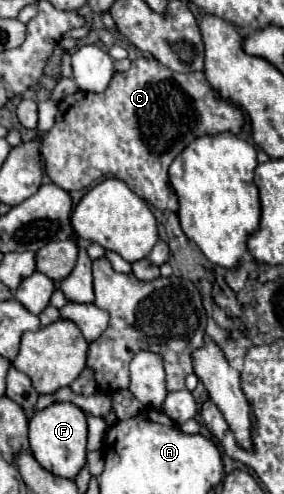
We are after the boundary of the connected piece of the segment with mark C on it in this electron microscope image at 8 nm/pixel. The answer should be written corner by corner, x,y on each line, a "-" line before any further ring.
139,57
129,71
113,75
105,93
77,91
59,103
57,121
41,145
41,159
45,173
61,189
87,189
111,173
153,207
177,211
179,201
167,179
169,165
195,139
219,133
241,135
243,123
243,111
223,101
205,73
175,73
153,57

